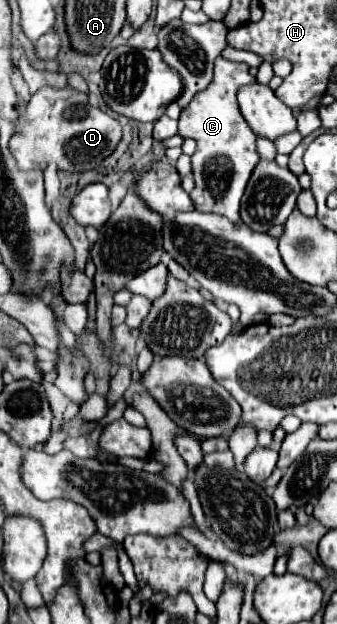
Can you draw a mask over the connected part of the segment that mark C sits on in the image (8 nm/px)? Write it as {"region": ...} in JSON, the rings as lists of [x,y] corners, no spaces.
{"region":[[[218,56],[214,62],[214,80],[210,82],[210,88],[198,92],[198,96],[194,96],[180,116],[178,134],[196,140],[196,152],[192,154],[192,174],[196,186],[190,192],[190,198],[196,210],[222,214],[230,222],[240,222],[240,198],[254,166],[260,160],[256,152],[256,136],[242,118],[236,100],[238,88],[252,82],[256,82],[256,78],[250,76],[248,64]]]}

